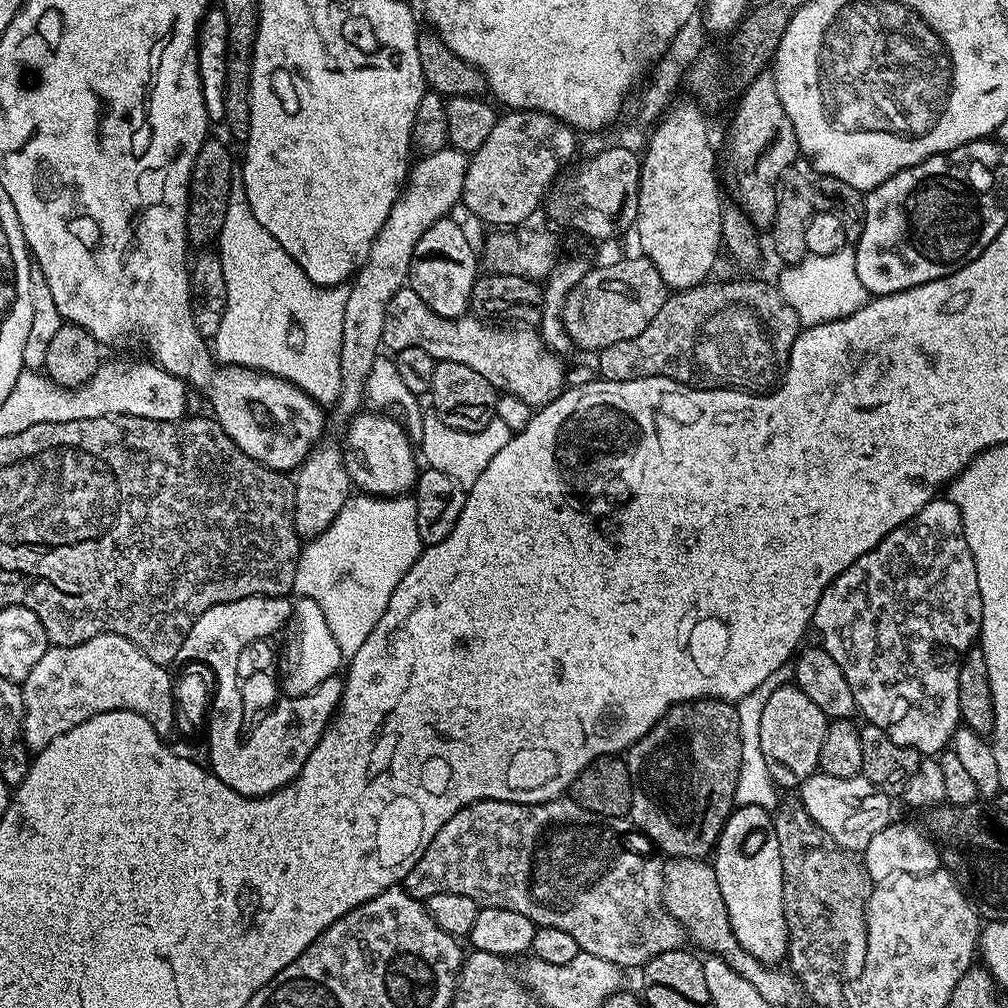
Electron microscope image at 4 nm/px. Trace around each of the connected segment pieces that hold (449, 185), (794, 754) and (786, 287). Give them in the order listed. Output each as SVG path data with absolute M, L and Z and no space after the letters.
M451 146L438 150L429 156L420 156L417 164L411 167L410 175L404 185L382 230L372 243L372 249L360 271L355 273L348 288L346 310L341 317L342 354L340 369L344 381L340 384L340 394L336 397L335 411L356 414L361 411L366 400L368 374L374 362L381 355L384 339L386 314L390 306L390 298L405 287L410 274L410 266L414 258L414 246L434 222L445 219L455 204L461 203L464 194L464 183L468 170L469 157Z
M789 682L783 684L781 688L775 688L766 698L766 706L762 706L762 722L758 726L758 738L762 742L762 754L766 757L766 766L772 775L772 781L776 783L777 789L792 788L799 789L800 783L812 776L820 767L820 751L822 750L822 741L826 738L830 718L802 690L796 687L795 683Z
M851 247L829 255L807 255L797 264L785 267L778 279L782 298L798 314L801 325L825 324L854 314L863 304L868 303L870 293L862 286L856 269L856 254Z

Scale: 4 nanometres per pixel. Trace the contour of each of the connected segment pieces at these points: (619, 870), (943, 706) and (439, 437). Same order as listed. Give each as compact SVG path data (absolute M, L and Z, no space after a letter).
M561 798L551 800L545 804L515 804L505 800L479 800L476 804L468 804L458 814L451 816L438 830L434 842L418 858L416 865L406 874L402 882L402 887L410 896L417 900L427 901L429 896L434 894L466 894L466 898L474 898L474 902L486 908L501 908L502 910L514 910L518 914L526 914L530 922L542 928L557 928L566 930L566 934L571 934L574 942L582 952L594 954L606 962L618 965L621 970L628 968L643 969L645 964L649 964L658 954L684 948L686 944L686 933L676 919L666 910L664 905L664 864L661 861L651 860L648 854L641 854L636 862L636 868L632 868L630 862L624 866L624 856L622 856L622 845L625 841L614 829L611 828L609 821L605 817L594 814L590 810L584 809L575 798Z
M937 498L931 500L914 518L910 518L902 526L890 530L882 542L874 550L862 554L858 562L854 562L822 594L822 598L816 607L816 613L812 616L812 628L820 635L819 643L838 662L838 667L846 678L850 688L850 694L854 696L857 713L869 724L878 726L898 746L912 748L915 752L932 758L945 751L952 743L956 729L961 727L960 707L958 706L958 670L960 661L964 659L966 653L979 641L980 627L982 626L982 598L978 590L978 574L974 566L974 558L970 554L970 546L964 537L964 527L962 526L962 514L958 506L950 498Z
M430 406L421 409L420 418L422 418L420 454L423 461L424 458L426 460L425 465L450 474L465 490L472 488L492 458L502 450L502 447L506 446L512 437L509 427L497 416L484 424L482 430L474 432L446 427L445 423L438 418L436 410Z

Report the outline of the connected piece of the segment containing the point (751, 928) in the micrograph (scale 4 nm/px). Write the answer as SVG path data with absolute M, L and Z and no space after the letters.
M762 806L733 807L716 839L715 856L718 890L722 890L722 902L726 902L734 936L758 962L779 965L788 954L788 927L784 913L782 850L774 830L773 813Z

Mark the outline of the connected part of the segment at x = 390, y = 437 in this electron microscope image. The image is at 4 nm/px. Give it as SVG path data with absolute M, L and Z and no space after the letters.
M364 410L353 415L348 424L348 437L342 443L344 465L353 485L369 496L399 496L416 487L418 452L408 441L399 419L376 410Z

